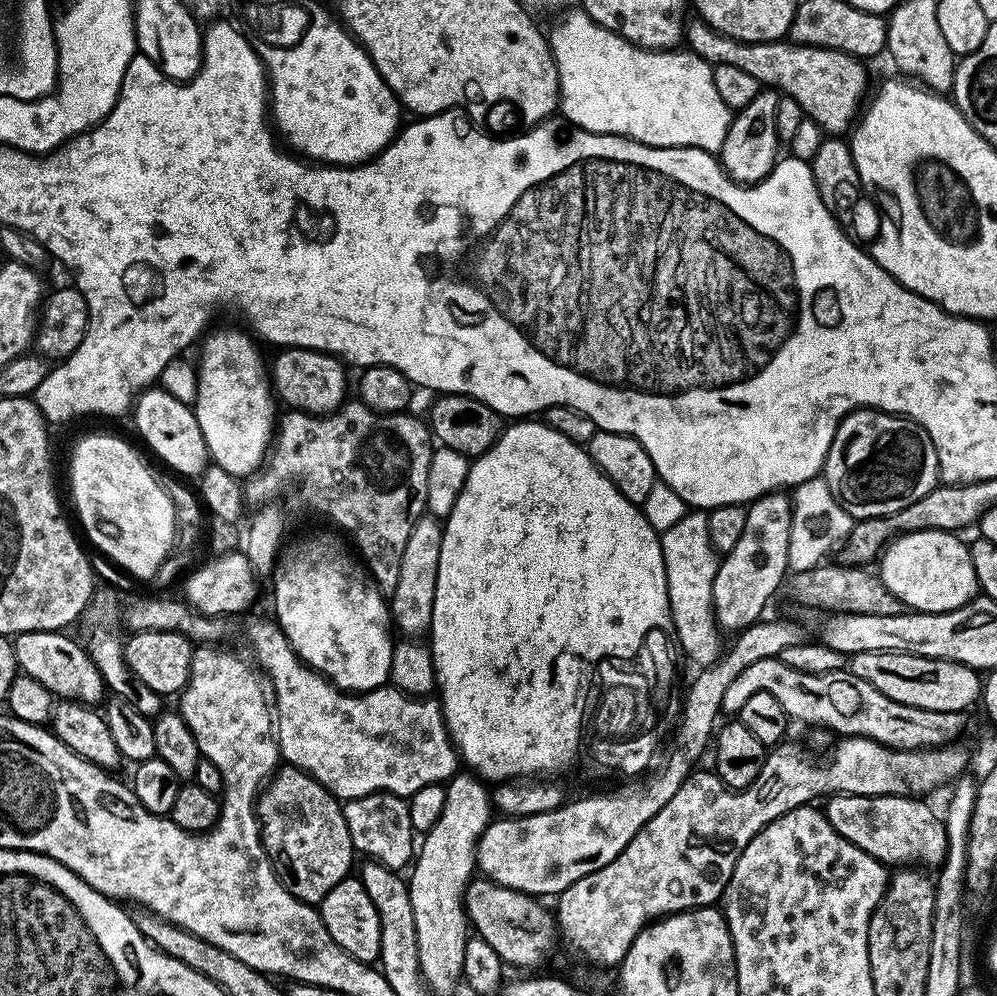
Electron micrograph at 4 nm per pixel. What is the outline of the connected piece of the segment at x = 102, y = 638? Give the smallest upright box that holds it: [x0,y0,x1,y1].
[82,591,162,718]

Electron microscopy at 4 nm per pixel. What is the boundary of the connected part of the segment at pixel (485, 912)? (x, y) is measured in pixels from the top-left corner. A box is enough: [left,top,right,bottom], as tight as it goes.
[464,878,558,968]

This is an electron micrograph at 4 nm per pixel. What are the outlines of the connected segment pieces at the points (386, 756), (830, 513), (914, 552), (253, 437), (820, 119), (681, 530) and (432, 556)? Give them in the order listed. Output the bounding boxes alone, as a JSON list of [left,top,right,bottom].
[[248,618,458,800],[788,478,852,572],[878,530,978,612],[194,328,278,478],[686,18,868,134],[659,510,724,667],[390,514,444,638]]

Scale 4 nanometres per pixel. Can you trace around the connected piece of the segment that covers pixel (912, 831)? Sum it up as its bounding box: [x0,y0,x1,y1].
[822,796,948,866]

